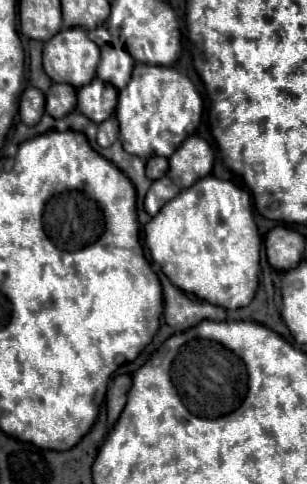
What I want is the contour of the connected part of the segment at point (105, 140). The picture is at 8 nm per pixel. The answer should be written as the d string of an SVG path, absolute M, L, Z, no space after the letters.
M111 116L109 120L99 124L99 134L97 134L97 142L101 148L111 146L115 140L119 138L119 122L115 116Z

